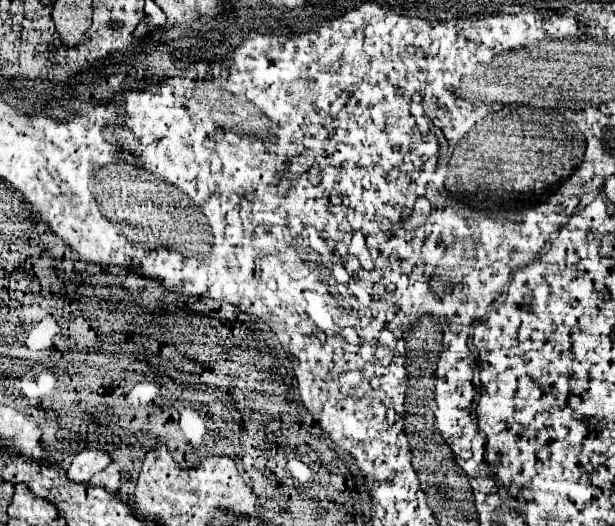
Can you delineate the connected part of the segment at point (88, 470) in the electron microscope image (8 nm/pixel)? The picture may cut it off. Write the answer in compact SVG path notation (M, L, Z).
M86 449L78 453L66 471L68 479L74 483L88 483L96 473L110 465L110 455L98 449Z

